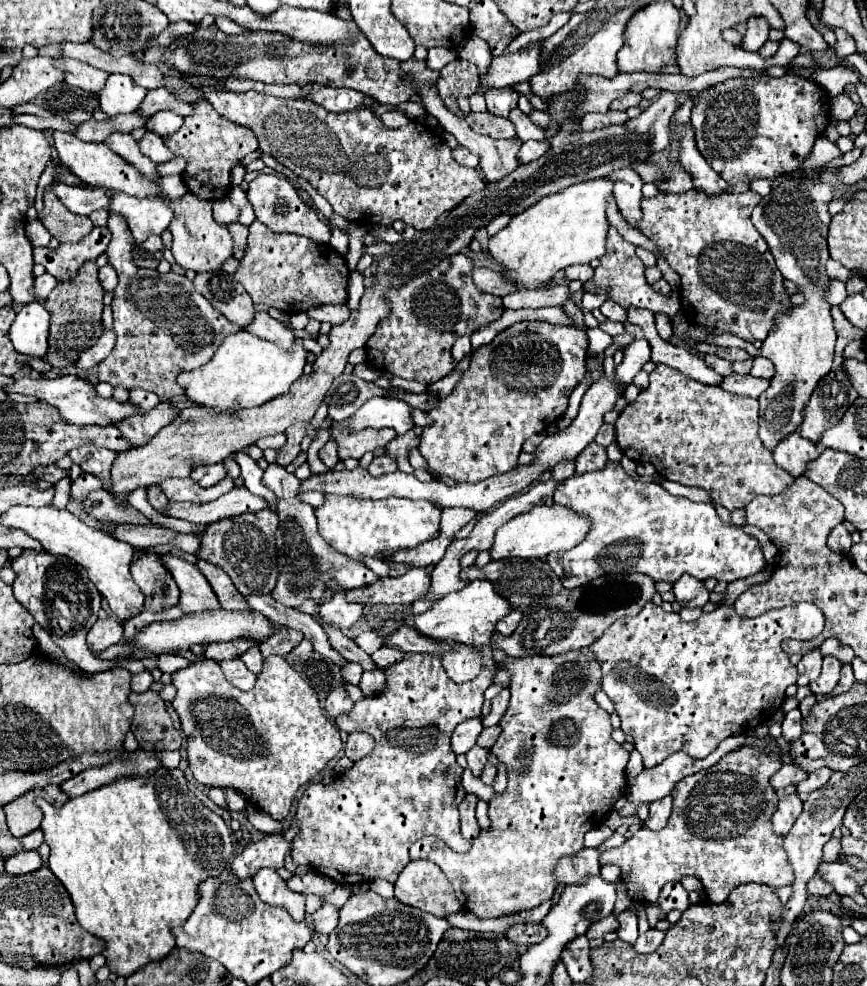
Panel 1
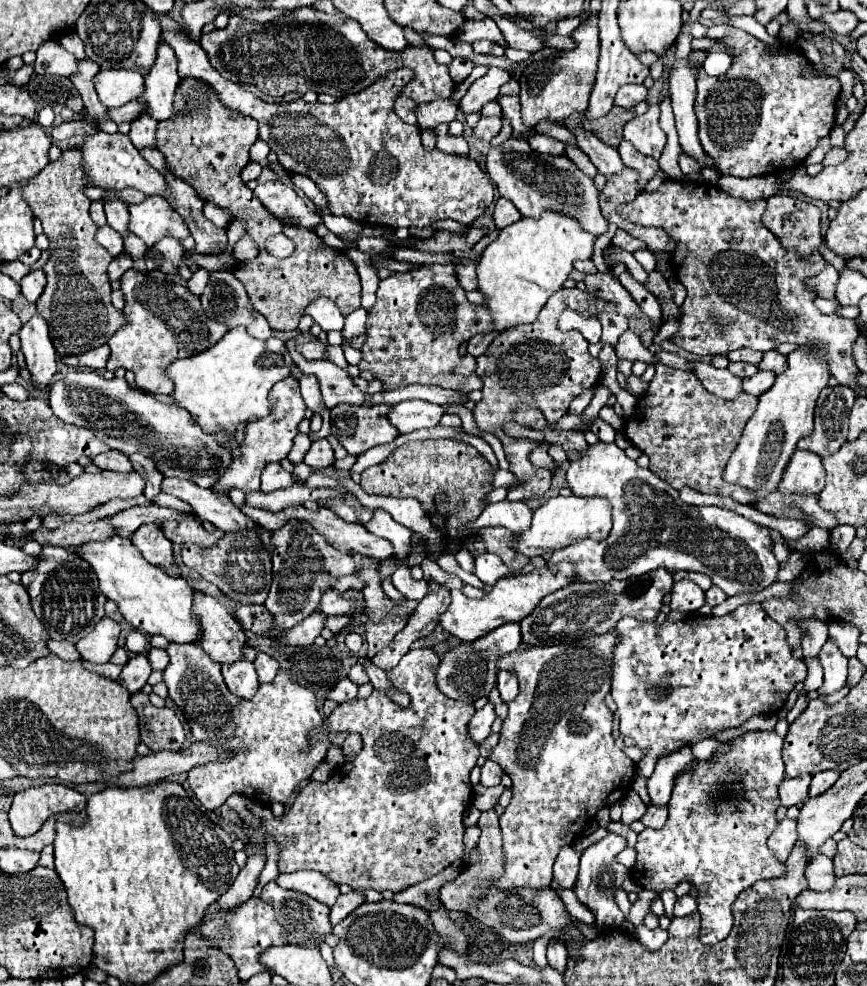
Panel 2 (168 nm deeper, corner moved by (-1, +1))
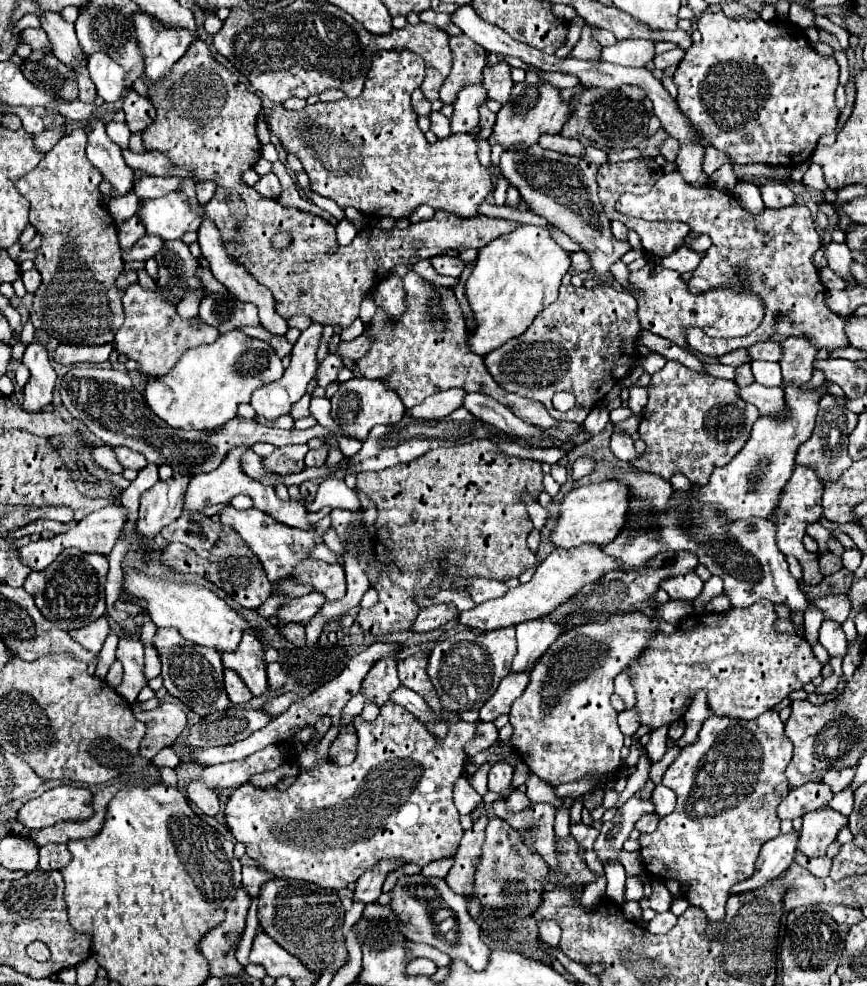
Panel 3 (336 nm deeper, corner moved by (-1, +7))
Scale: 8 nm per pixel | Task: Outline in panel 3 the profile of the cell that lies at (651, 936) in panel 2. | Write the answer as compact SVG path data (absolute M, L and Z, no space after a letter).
M667 911L667 913L659 913L653 921L649 921L647 929L651 933L667 933L675 927L675 923L677 923L677 917L671 911Z

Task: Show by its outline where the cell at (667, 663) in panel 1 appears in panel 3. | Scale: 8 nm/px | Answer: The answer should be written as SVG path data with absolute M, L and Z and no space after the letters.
M757 601L747 609L729 609L725 613L713 615L691 615L673 635L655 633L649 641L649 647L629 665L633 687L637 693L637 705L641 725L649 725L651 729L671 725L683 715L683 705L689 697L693 697L699 689L707 689L707 705L709 709L723 717L737 717L737 719L755 719L761 713L773 709L781 703L789 693L803 689L815 677L821 675L821 663L811 651L811 645L797 635L777 633L773 623L777 619L775 607L769 601Z

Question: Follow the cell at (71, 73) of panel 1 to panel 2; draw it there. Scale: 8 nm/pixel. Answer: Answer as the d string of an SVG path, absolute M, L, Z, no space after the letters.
M49 41L37 49L37 61L33 67L35 73L71 77L77 73L77 59L75 55L67 53L57 41Z

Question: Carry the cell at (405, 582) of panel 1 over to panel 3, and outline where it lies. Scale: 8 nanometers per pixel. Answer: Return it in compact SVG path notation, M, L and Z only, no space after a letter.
M309 593L305 597L285 603L275 615L283 623L307 623L321 609L323 603L325 597L321 597L321 593Z

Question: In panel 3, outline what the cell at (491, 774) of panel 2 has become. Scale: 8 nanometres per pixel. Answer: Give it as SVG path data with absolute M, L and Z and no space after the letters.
M497 763L489 771L489 791L507 795L511 787L511 777L513 777L513 767L509 763Z

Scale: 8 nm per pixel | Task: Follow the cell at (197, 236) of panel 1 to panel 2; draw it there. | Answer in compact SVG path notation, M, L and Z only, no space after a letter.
M99 131L93 137L87 137L81 145L79 151L83 155L83 169L87 175L87 181L91 187L99 187L103 191L115 191L115 189L137 189L145 195L159 195L159 197L169 197L169 185L165 183L165 177L153 169L143 157L141 153L133 147L133 143L129 143L127 135L105 135L103 131Z

